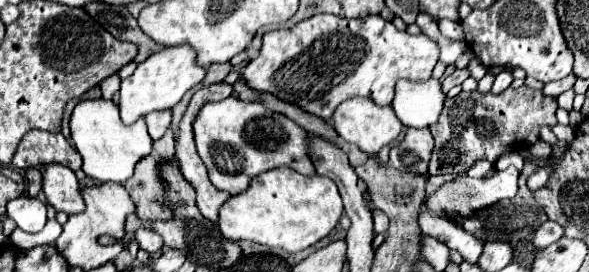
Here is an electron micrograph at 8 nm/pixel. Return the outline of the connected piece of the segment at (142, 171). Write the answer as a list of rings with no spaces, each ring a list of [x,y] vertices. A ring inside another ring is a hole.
[[[152,155],[138,165],[138,181],[132,193],[136,215],[140,221],[168,221],[174,219],[172,207],[166,203],[168,183],[160,175],[160,161]]]

